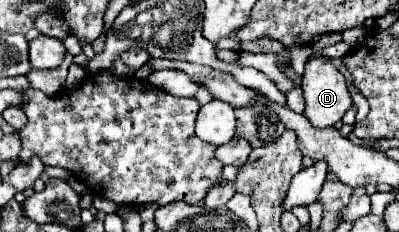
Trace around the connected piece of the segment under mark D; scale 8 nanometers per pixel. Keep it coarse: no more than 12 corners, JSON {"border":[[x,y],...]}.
{"border":[[322,57],[308,59],[300,87],[304,115],[334,127],[352,107],[344,75]]}

